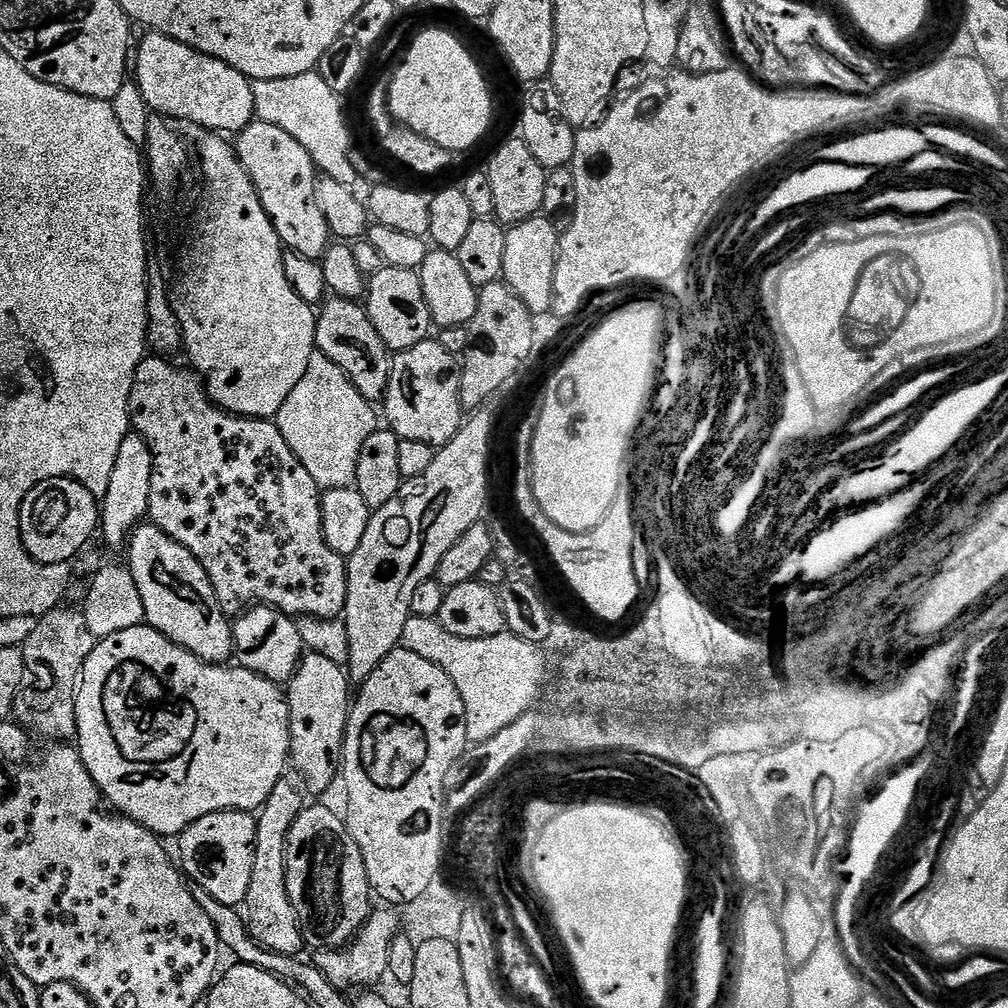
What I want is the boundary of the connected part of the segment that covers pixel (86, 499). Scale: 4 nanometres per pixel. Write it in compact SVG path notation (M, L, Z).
M50 478L30 490L20 507L20 537L28 553L38 564L67 564L98 532L100 506L98 497L84 484L66 478Z

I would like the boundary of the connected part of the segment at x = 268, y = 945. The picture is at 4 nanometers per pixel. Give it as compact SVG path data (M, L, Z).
M291 779L280 780L278 786L274 786L274 790L270 790L270 798L266 798L264 805L258 809L258 815L256 816L256 845L254 846L254 870L250 870L250 890L246 890L243 907L245 909L248 908L248 916L246 912L248 933L260 947L283 956L299 957L303 953L300 951L305 951L306 945L304 935L300 929L300 923L298 922L298 914L294 910L294 902L290 902L290 890L286 886L286 854L288 853L288 835L294 826L296 815L304 811L306 801L304 801L305 793L302 791L301 785L295 779L292 779L293 781Z

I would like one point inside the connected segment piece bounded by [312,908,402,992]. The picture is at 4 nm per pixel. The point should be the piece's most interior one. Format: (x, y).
(364, 961)

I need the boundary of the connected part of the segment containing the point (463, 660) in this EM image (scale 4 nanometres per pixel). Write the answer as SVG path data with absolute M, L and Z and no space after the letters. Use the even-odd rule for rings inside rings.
M411 616L402 630L402 647L414 654L422 654L426 662L434 662L458 686L466 706L466 730L472 742L494 738L498 730L506 730L541 699L544 677L544 656L535 644L505 631L494 638L458 638L441 626L439 619Z

